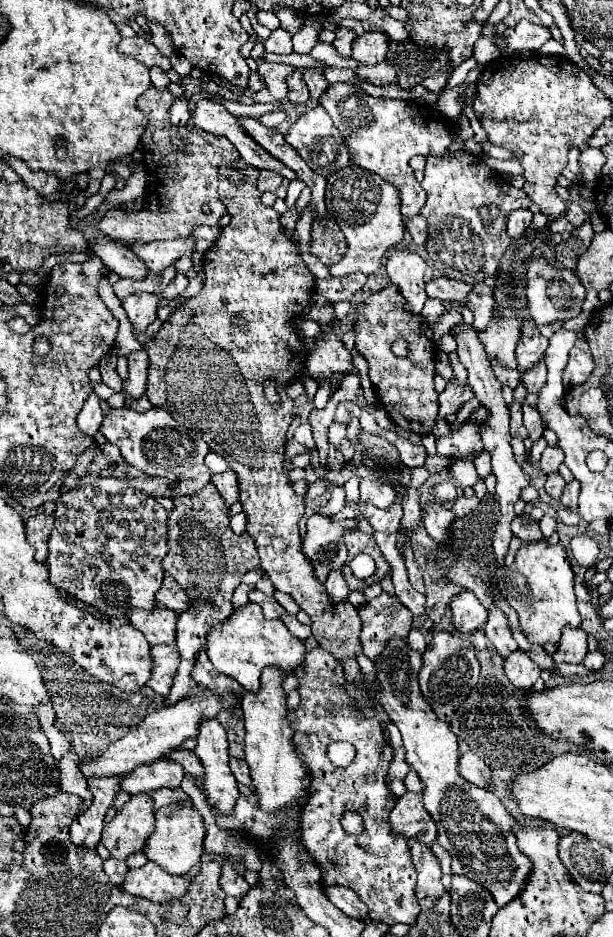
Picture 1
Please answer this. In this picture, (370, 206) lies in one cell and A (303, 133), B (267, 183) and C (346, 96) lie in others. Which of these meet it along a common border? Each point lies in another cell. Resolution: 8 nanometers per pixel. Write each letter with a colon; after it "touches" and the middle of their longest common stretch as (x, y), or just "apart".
A: touches (338, 169)
B: apart
C: touches (384, 180)

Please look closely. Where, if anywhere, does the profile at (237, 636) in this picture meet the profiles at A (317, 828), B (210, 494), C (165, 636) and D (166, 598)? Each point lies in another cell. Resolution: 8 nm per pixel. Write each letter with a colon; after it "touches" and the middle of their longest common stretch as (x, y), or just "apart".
A: touches (300, 663)
B: touches (217, 624)
C: apart
D: apart

